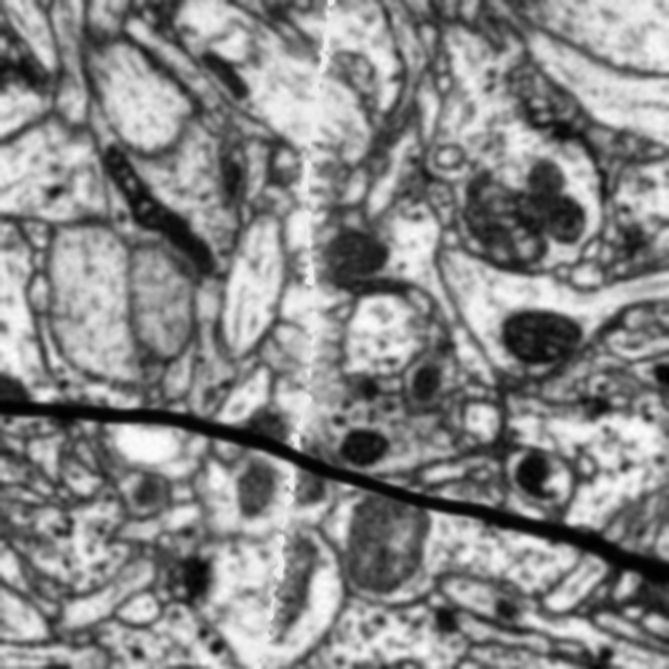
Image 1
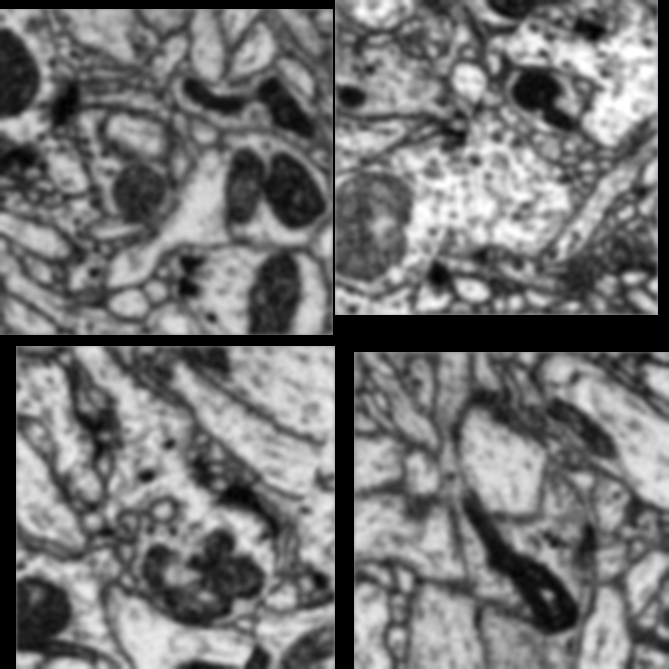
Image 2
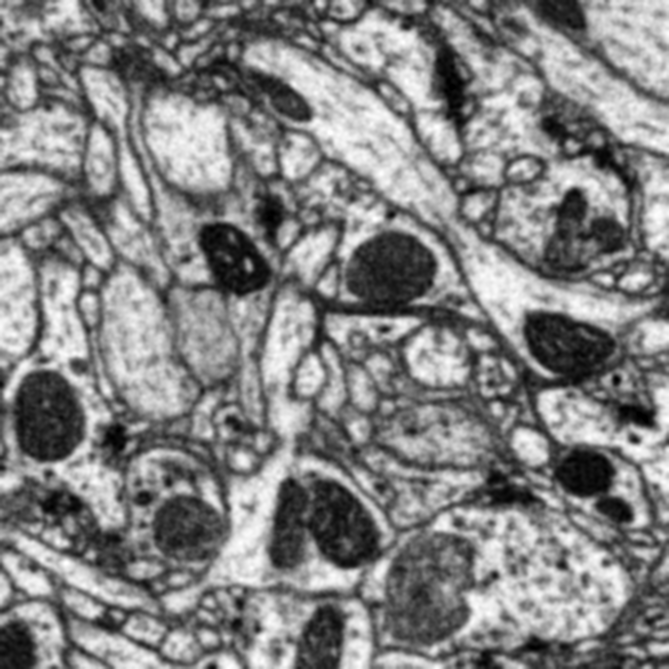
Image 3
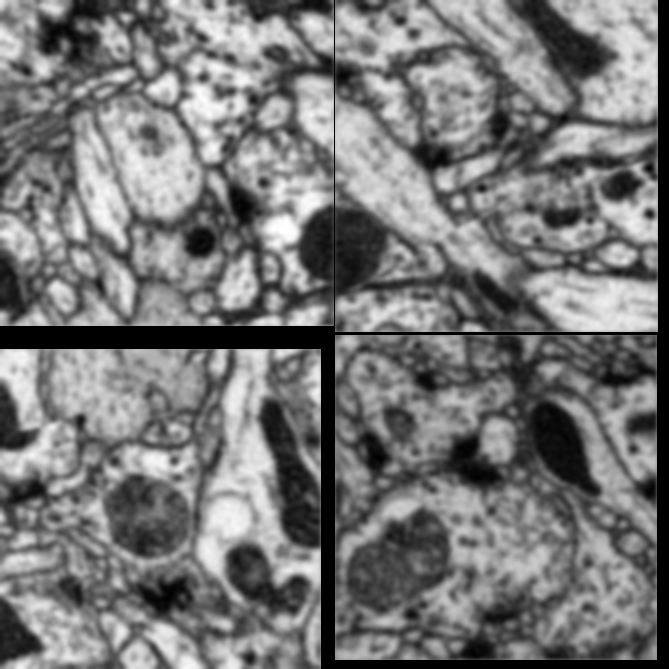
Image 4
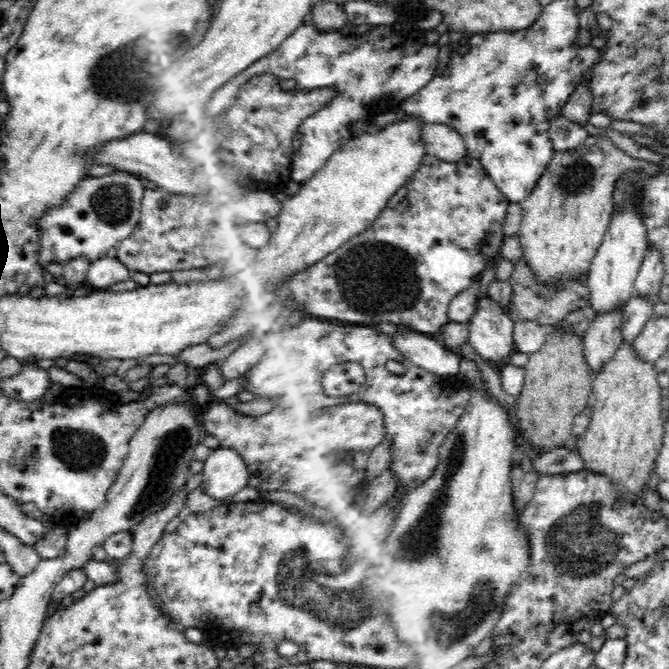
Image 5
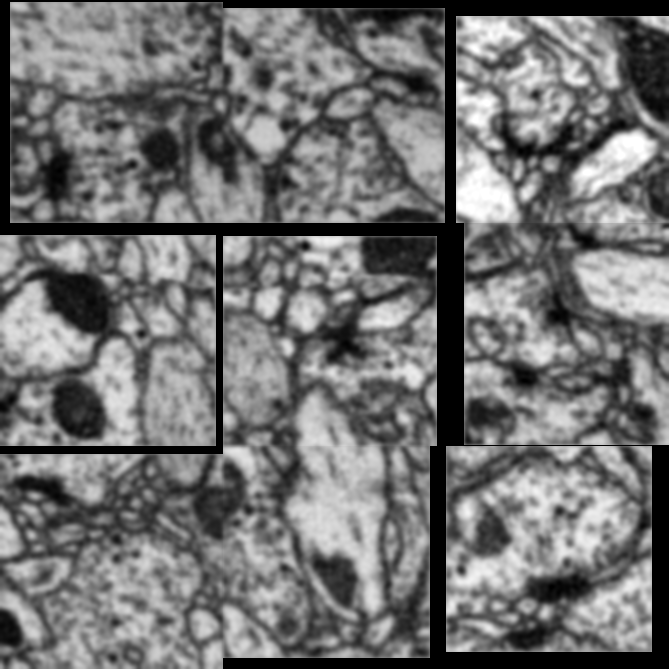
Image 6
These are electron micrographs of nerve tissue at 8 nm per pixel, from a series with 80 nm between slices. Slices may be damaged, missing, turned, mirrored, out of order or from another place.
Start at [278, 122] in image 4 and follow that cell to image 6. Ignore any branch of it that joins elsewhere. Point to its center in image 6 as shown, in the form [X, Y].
[345, 106]

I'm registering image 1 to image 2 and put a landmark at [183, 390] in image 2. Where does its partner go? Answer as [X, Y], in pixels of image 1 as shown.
[508, 26]

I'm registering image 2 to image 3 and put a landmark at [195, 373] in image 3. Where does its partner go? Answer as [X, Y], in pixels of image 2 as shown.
[152, 36]

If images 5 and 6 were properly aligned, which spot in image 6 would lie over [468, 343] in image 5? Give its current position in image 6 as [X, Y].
[331, 310]

